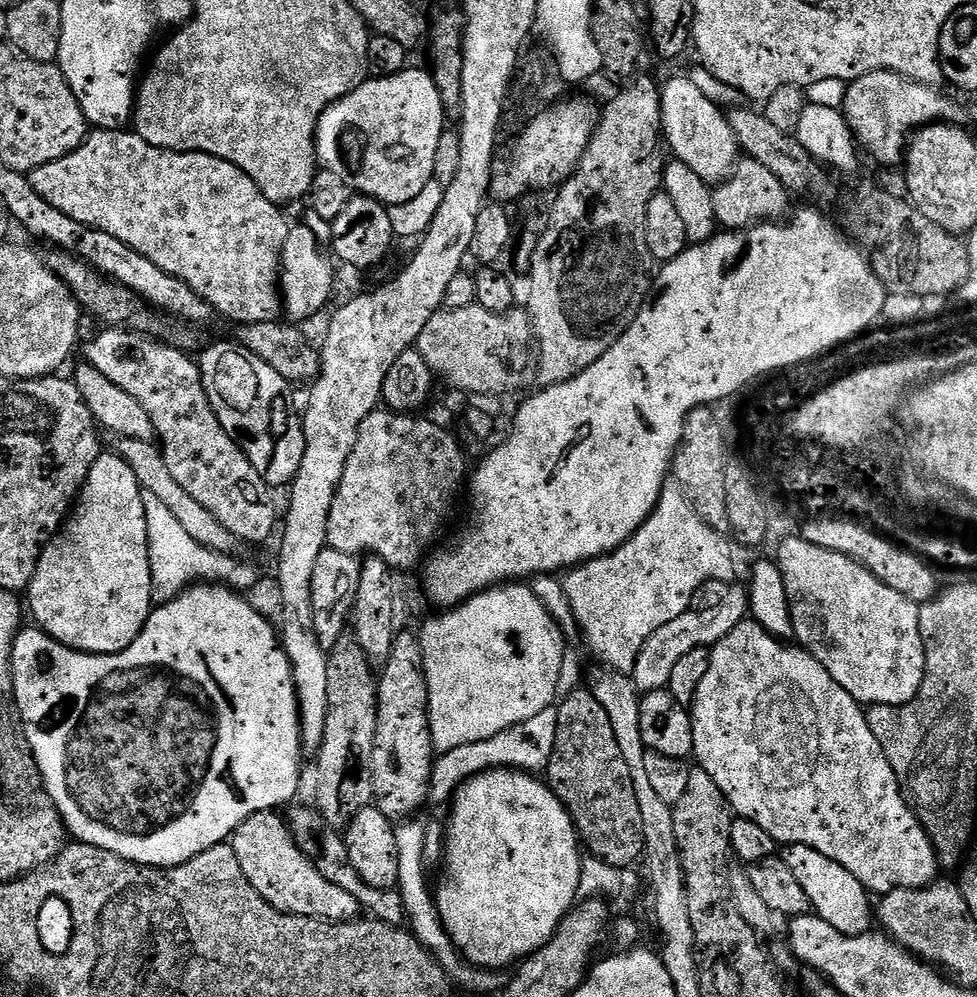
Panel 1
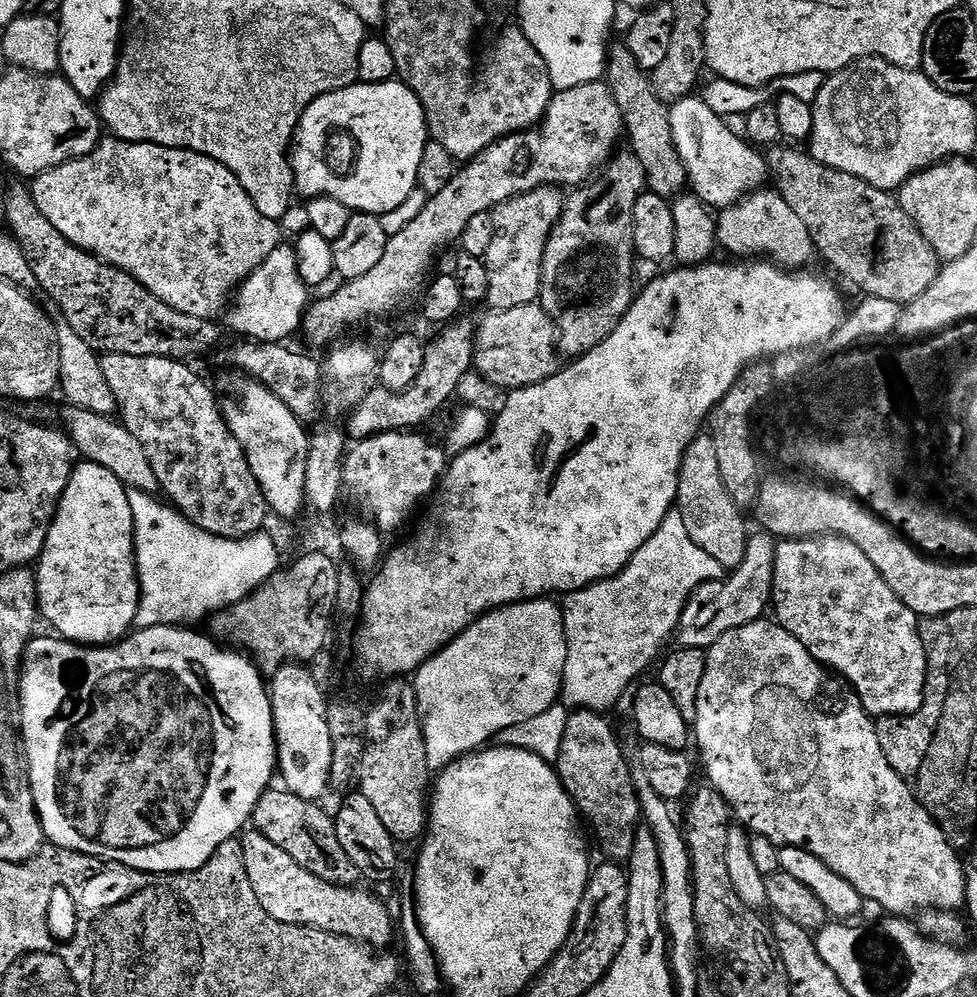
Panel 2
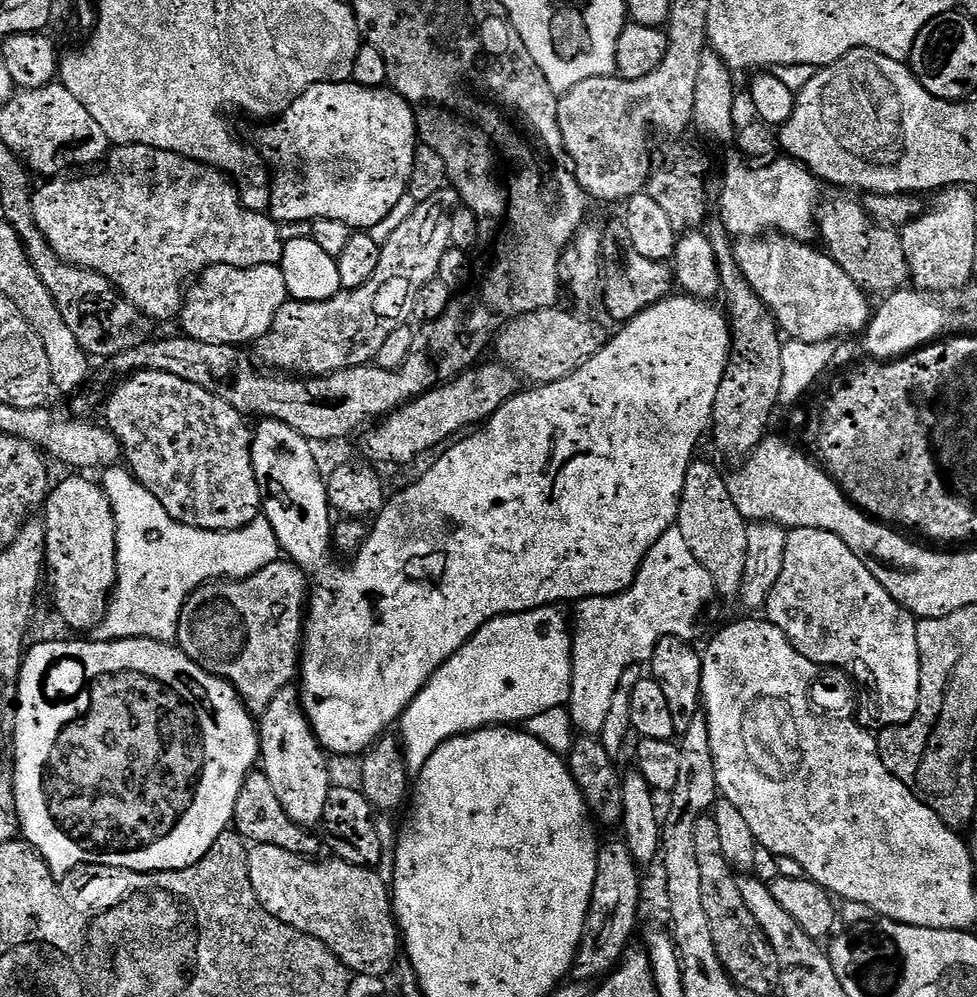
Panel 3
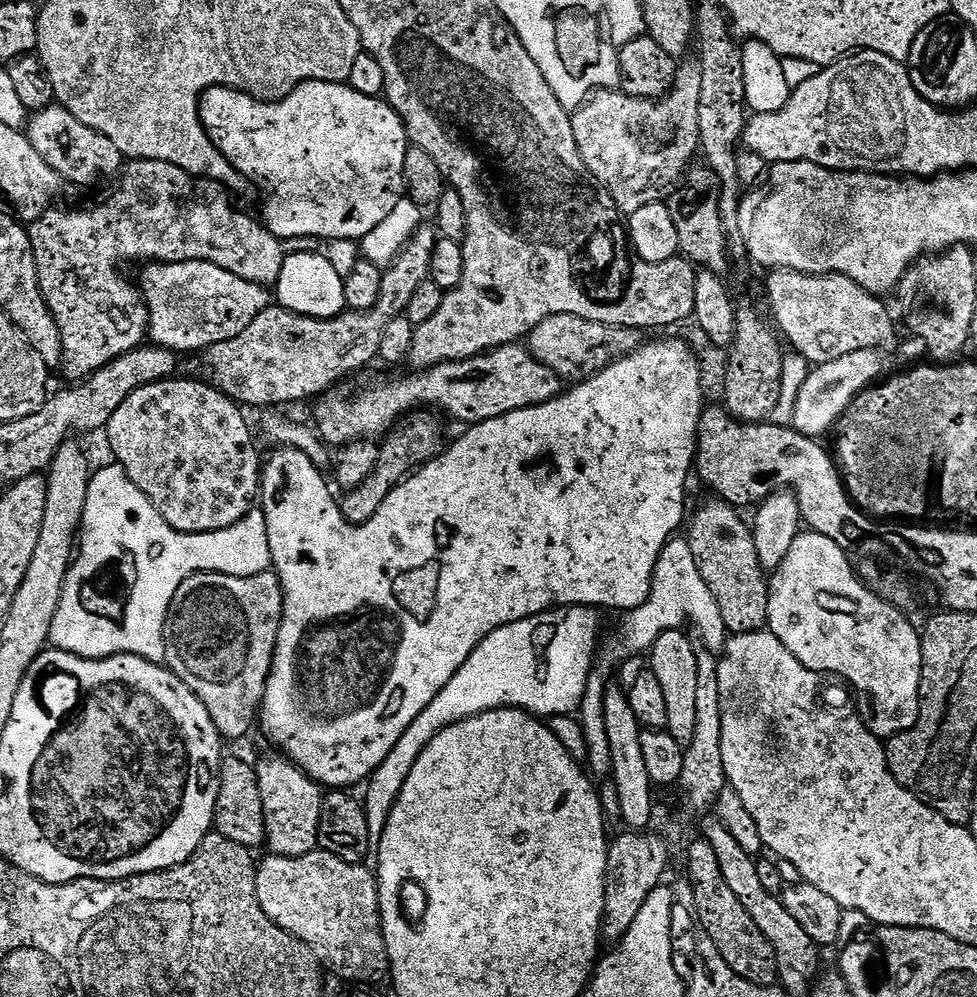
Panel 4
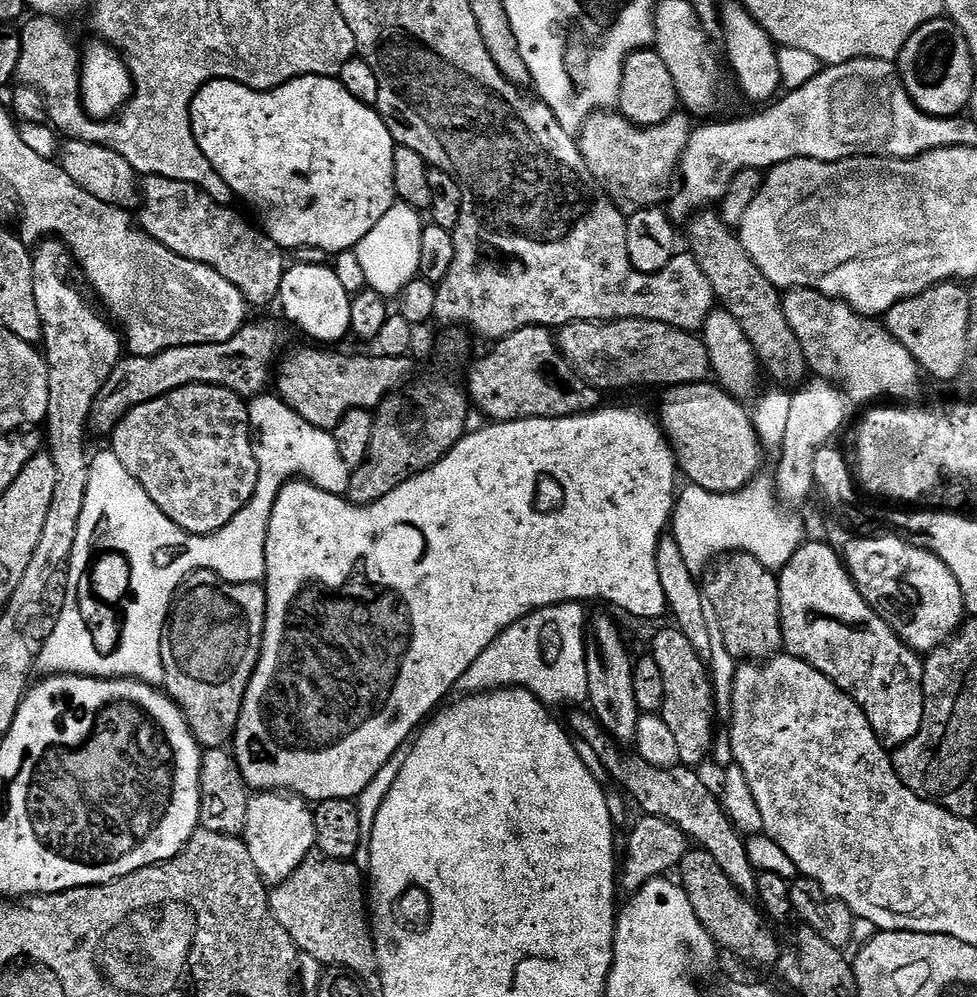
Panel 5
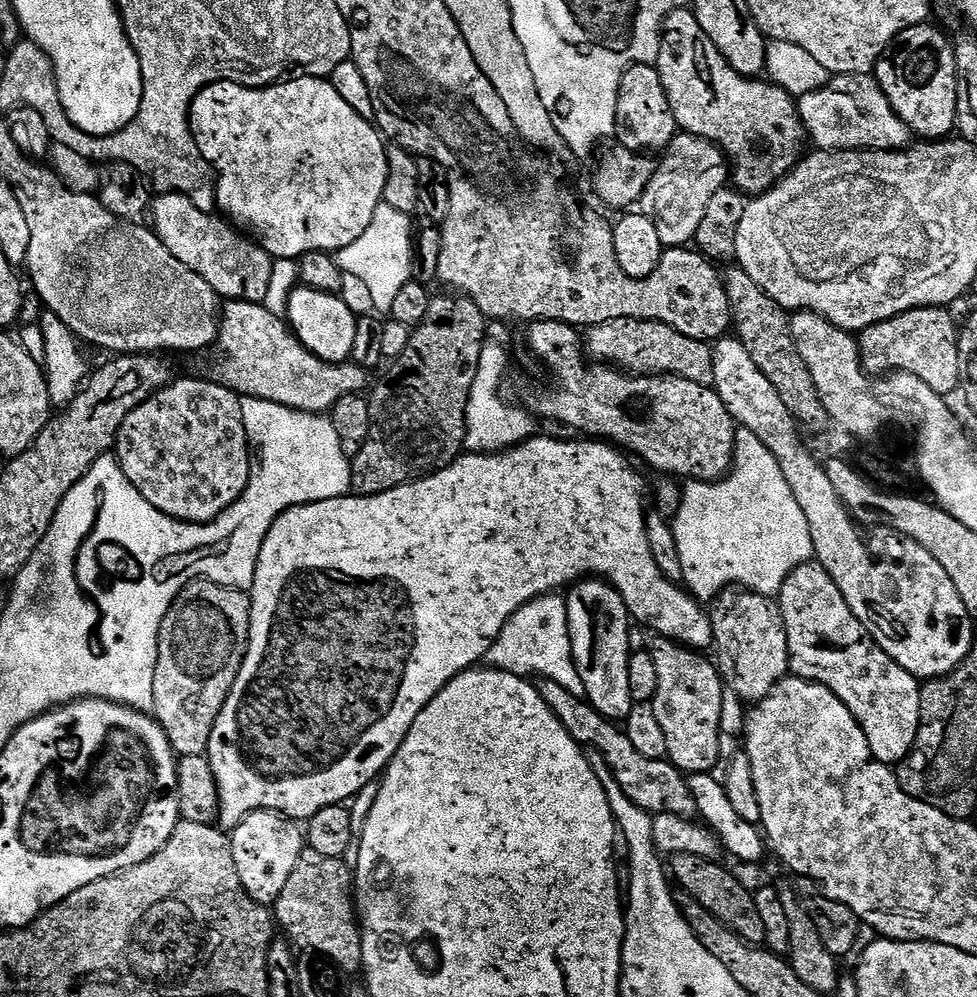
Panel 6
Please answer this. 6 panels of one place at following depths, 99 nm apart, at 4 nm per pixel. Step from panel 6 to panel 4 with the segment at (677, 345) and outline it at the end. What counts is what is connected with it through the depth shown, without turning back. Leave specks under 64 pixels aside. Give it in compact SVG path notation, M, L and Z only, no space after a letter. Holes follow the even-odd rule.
M558 314L538 322L526 337L526 347L532 357L542 362L564 382L589 380L612 361L629 356L642 343L642 332L638 328L611 328L602 322L590 322L574 314Z

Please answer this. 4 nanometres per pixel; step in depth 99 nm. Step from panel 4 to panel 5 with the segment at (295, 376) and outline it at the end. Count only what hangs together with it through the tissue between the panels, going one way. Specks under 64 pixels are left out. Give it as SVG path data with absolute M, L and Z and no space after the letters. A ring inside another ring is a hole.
M245 323L238 334L234 334L234 338L230 338L226 342L214 342L213 344L195 344L194 346L174 346L162 350L153 356L134 356L125 355L116 361L112 371L108 373L106 382L102 386L102 390L94 398L92 403L92 412L90 415L90 428L96 432L111 433L116 427L120 417L129 412L134 406L142 402L148 402L154 398L158 398L167 392L178 390L182 386L190 386L191 384L209 384L210 386L218 386L230 390L233 394L241 398L255 398L265 391L264 388L269 387L270 372L268 376L268 367L277 359L276 356L276 328L272 324L252 324Z

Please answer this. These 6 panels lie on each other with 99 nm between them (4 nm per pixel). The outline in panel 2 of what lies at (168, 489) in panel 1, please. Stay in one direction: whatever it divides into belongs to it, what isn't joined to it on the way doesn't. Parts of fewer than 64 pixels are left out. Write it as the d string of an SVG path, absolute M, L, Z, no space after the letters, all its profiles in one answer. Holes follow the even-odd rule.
M71 406L65 409L63 431L84 460L106 466L114 478L118 478L125 488L133 492L144 492L155 497L161 495L160 483L154 475L154 468L150 466L150 458L146 458L146 450L142 450L142 442L138 442L138 438L134 438L134 434L130 434L130 430L126 430L119 419Z

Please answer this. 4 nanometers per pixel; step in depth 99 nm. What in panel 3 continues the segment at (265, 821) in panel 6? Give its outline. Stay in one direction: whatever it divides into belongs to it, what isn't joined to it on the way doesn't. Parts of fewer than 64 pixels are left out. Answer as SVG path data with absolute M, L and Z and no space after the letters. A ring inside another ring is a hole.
M291 687L280 691L274 702L266 706L266 714L258 720L258 731L258 764L266 778L270 778L270 787L282 804L282 810L305 830L311 829L311 824L319 825L334 780L328 777L329 757L316 740L314 730L308 725L308 718L304 715L302 701Z

